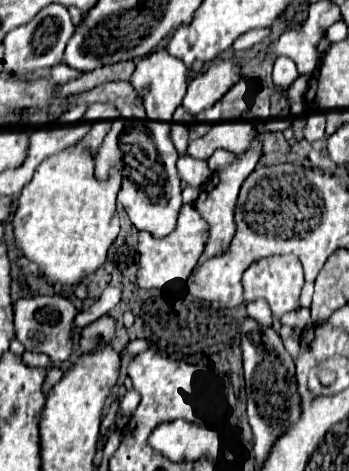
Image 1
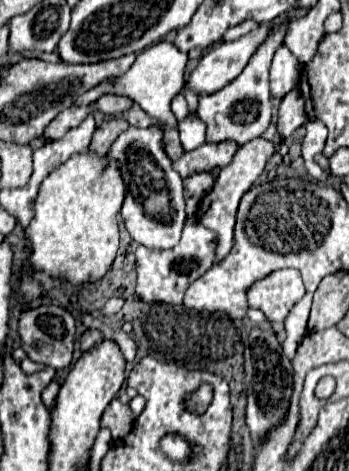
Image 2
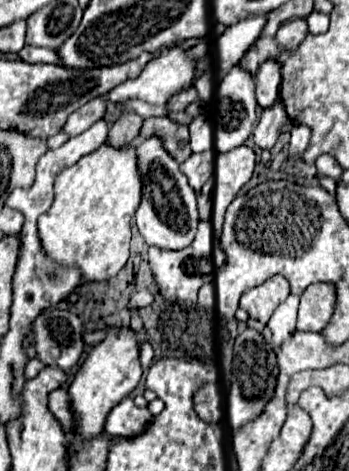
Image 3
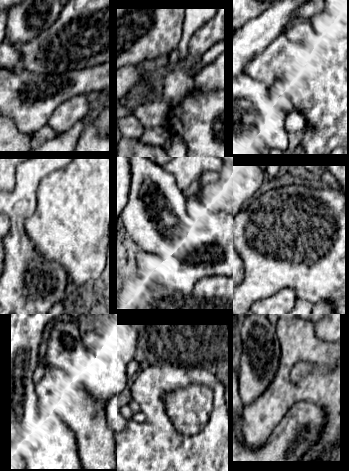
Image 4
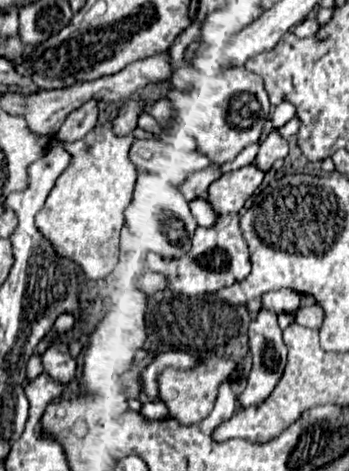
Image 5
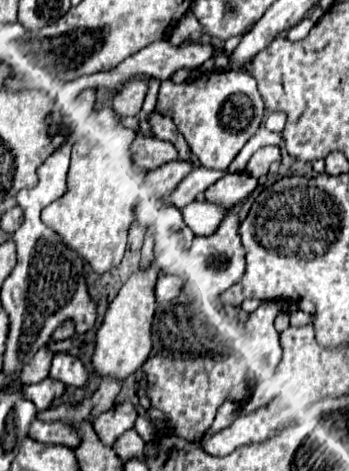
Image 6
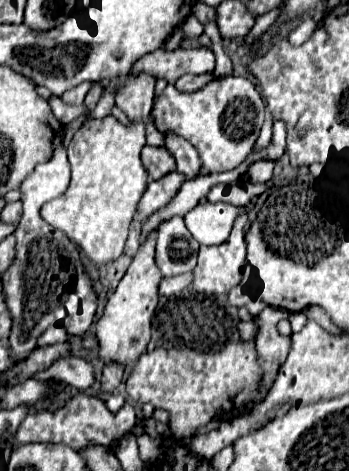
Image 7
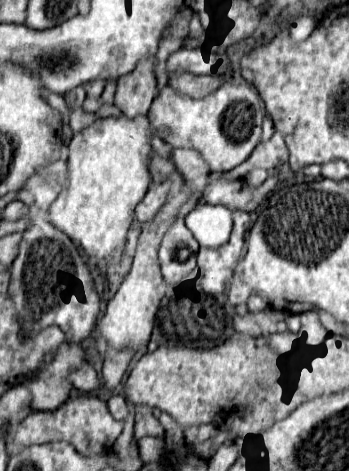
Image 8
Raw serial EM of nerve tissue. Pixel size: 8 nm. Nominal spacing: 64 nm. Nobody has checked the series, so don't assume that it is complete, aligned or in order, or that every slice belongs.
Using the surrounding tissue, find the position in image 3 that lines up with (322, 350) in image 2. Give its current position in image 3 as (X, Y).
(312, 351)

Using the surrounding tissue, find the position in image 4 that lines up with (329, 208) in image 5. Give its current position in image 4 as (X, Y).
(325, 218)

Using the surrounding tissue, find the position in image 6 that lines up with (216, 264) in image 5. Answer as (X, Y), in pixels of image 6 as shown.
(209, 266)

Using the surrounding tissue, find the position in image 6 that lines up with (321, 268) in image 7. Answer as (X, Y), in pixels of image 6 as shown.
(317, 264)

